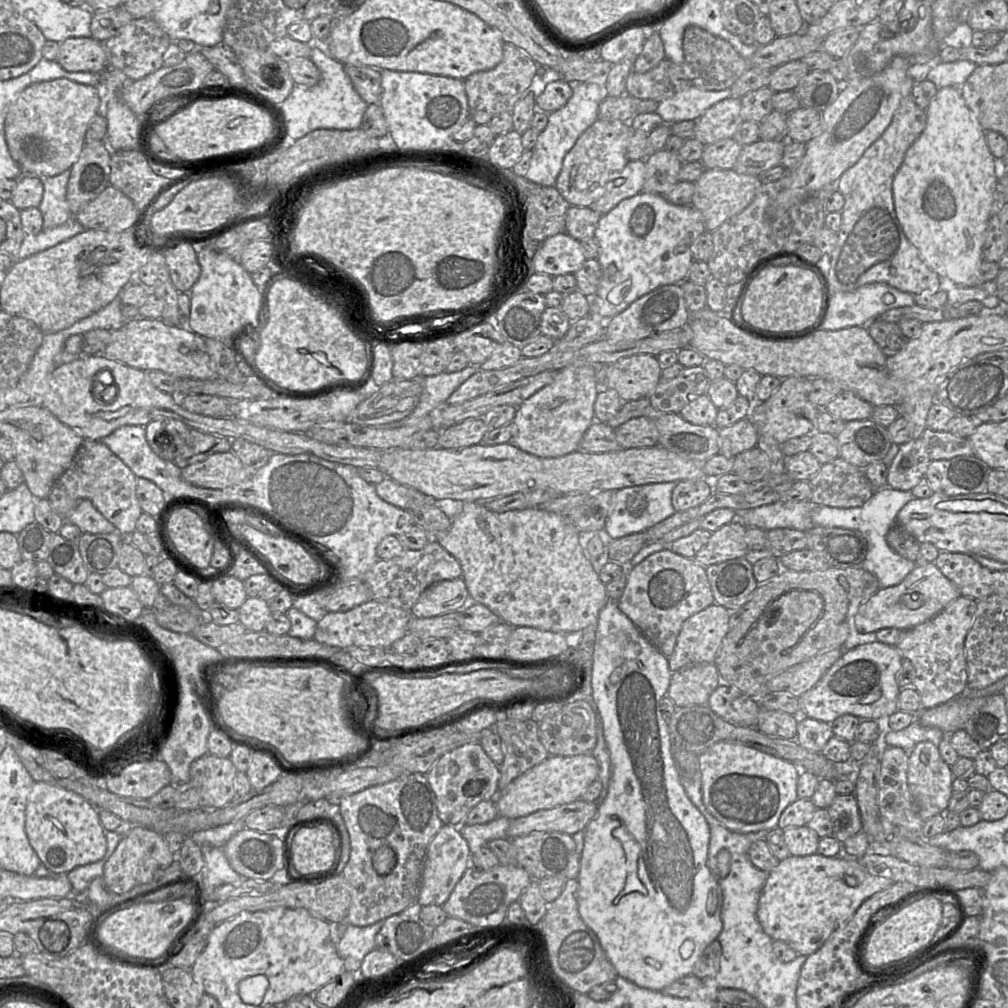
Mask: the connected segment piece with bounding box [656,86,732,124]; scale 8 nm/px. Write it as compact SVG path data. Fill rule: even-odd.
M689 86L672 97L660 101L656 112L667 124L683 120L697 121L706 109L729 97L732 97L730 88L703 90L695 86Z

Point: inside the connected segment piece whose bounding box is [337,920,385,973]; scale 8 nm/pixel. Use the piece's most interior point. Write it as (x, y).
(356, 942)

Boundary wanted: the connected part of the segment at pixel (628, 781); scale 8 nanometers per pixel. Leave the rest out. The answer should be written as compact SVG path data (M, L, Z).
M608 601L600 610L594 627L595 643L592 656L592 695L598 707L604 739L610 755L610 779L608 793L602 803L598 805L595 817L584 829L584 847L580 855L580 868L577 876L578 912L584 923L593 930L598 937L607 958L616 969L617 975L634 983L641 988L662 991L676 980L690 975L697 960L704 949L722 931L721 909L723 893L717 879L707 867L710 828L704 816L691 802L680 782L680 770L673 758L673 743L668 724L664 720L660 702L666 696L670 680L668 658L665 657L633 624L633 622L619 609L617 601Z

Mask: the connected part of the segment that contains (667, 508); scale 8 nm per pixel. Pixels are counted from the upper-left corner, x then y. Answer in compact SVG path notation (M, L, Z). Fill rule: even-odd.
M661 482L642 486L627 487L615 493L614 508L606 520L603 536L615 540L624 536L647 531L676 511L672 504L672 492L677 482Z

